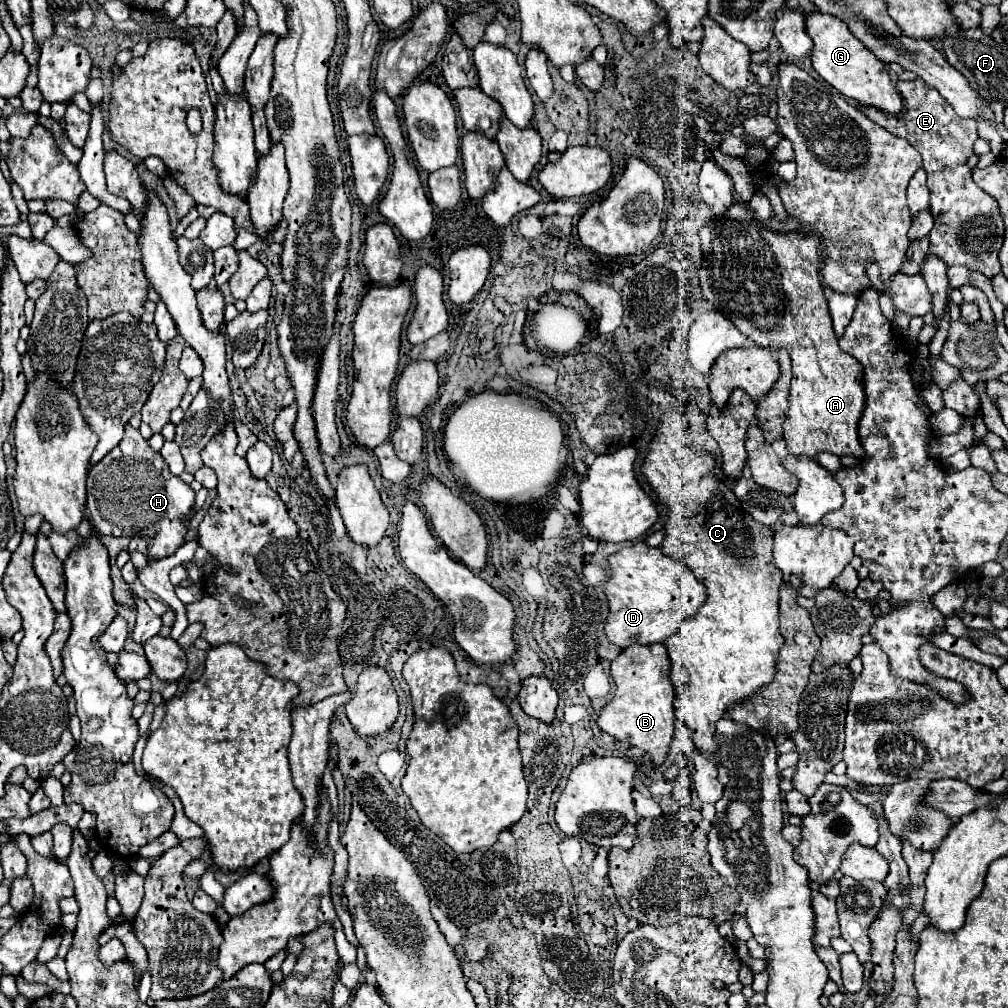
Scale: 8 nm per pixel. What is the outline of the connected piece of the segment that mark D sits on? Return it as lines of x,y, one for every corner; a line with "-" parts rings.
644,540
622,548
608,558
612,578
604,592
610,602
610,618
606,636
620,648
628,648
636,638
640,644
664,642
680,630
680,624
692,618
706,600
706,588
696,580
690,568
672,556
664,556
660,548
648,546

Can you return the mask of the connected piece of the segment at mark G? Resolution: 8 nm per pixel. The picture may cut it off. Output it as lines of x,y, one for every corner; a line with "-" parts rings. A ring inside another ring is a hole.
812,12
812,16
806,16
806,32
814,42
810,58
812,66
830,86
834,86
842,96
850,100
874,106
890,116
900,116
900,110
904,110
904,102
896,86
892,84
886,66
876,60
876,56
868,48
864,48
864,44
860,44
860,40
848,30
848,26
840,18

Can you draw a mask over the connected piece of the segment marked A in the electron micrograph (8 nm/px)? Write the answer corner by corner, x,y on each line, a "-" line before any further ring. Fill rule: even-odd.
732,204
730,210
724,216
716,218
712,226
704,226
700,230
700,240
704,252
704,262
700,268
704,296
726,316
730,316
738,330
754,340
760,348
786,348
792,356
794,378
790,388
790,406
784,422
788,452
796,458
816,458
822,452
830,452
840,458
864,460
864,448
858,438
858,422
866,402
862,366
856,358
838,348
838,338
832,330
828,304
822,294
820,240
816,240
814,234
776,234
772,230
766,230
762,222
754,218
748,208
744,208
744,204

